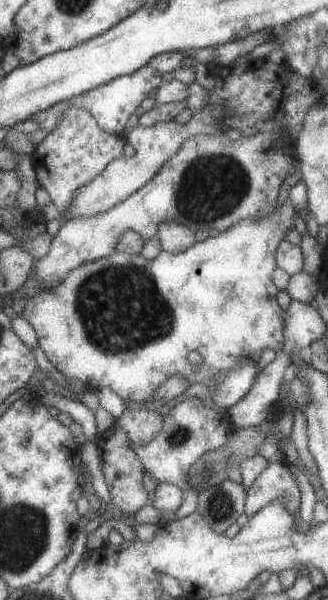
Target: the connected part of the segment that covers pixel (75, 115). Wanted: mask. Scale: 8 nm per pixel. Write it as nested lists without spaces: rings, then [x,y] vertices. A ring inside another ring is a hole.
[[[71,107],[61,116],[57,128],[49,134],[36,151],[32,152],[32,158],[37,166],[37,178],[39,184],[47,191],[51,202],[60,214],[68,213],[75,202],[76,194],[87,185],[90,185],[113,161],[125,155],[128,140],[118,138],[113,133],[108,133],[102,128],[102,121],[94,117],[88,110]]]

